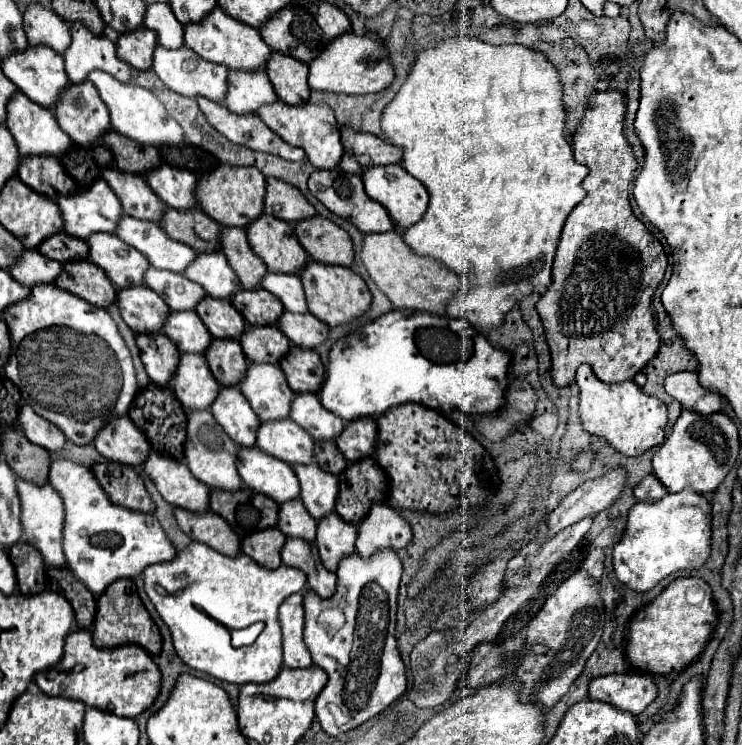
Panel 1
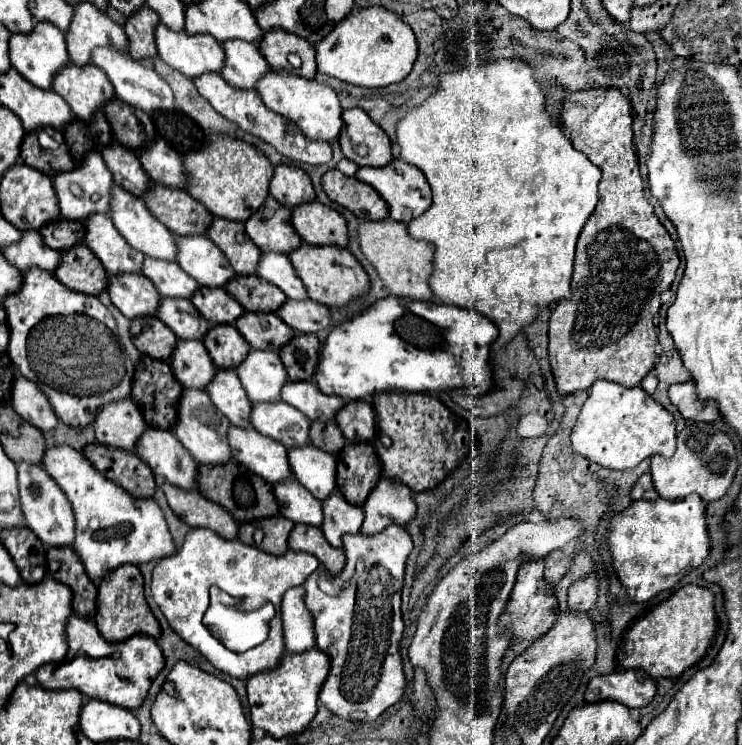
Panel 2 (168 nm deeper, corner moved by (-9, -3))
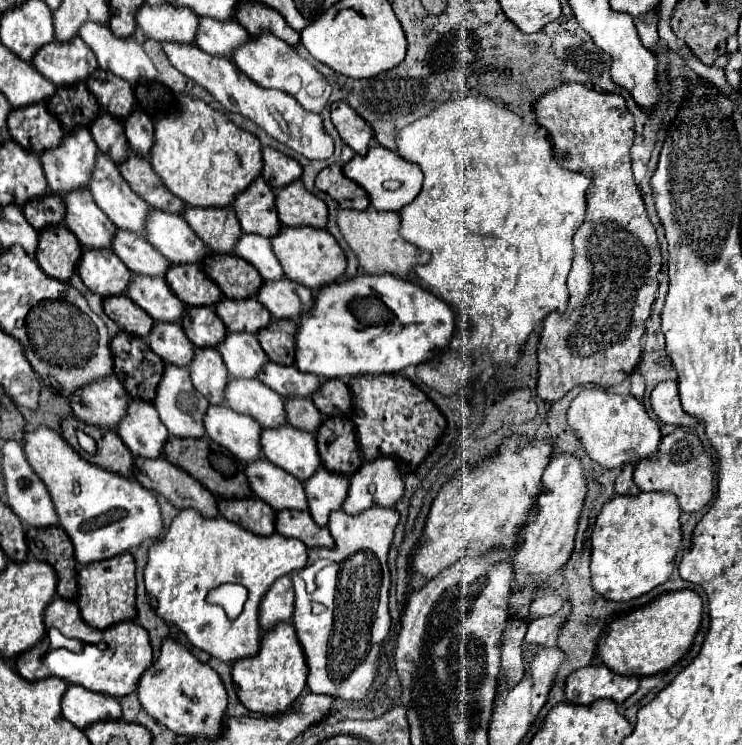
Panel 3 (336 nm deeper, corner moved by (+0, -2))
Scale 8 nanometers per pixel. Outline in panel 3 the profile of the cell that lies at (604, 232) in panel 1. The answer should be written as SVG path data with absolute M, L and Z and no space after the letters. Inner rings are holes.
M564 83L556 89L552 89L550 93L544 93L536 105L534 105L534 113L536 113L536 121L538 125L542 125L548 131L550 143L552 143L552 151L554 151L554 159L558 161L558 165L562 165L568 171L576 171L576 173L584 173L592 179L588 193L586 193L586 221L582 223L582 227L576 231L574 235L574 263L572 263L572 271L568 275L568 289L570 289L570 303L568 309L564 313L550 313L544 321L544 329L542 329L542 337L538 343L538 361L540 361L540 369L538 369L538 383L536 383L536 393L542 401L546 403L554 403L558 399L564 397L564 393L568 393L572 387L576 385L618 385L622 381L626 381L632 373L632 369L638 365L640 361L640 353L642 353L642 335L644 335L644 325L646 319L650 317L650 309L652 303L656 299L656 291L658 291L658 273L662 267L662 257L660 257L660 247L658 247L658 239L656 239L656 231L646 215L646 207L642 201L642 195L638 191L638 185L634 183L632 177L632 169L630 169L630 147L634 143L634 117L632 113L626 109L624 97L622 95L610 95L610 93L598 93L594 89L588 89L580 83Z

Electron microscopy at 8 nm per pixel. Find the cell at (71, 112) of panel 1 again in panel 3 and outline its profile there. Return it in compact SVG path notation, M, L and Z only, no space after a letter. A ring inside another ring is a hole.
M74 37L74 41L66 43L54 41L50 45L44 45L38 49L32 63L54 85L72 85L86 81L90 73L98 69L92 49L88 49L80 37Z

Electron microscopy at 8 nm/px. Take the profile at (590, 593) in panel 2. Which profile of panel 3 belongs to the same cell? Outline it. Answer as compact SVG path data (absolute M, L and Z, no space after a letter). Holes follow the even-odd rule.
M564 603L564 607L546 619L532 619L524 637L524 651L530 649L532 645L542 645L542 647L554 647L556 645L556 637L558 637L558 629L564 623L566 615L570 611L570 605Z

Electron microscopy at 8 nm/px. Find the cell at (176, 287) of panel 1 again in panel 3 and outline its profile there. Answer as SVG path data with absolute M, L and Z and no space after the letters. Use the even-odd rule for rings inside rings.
M124 229L116 231L112 239L112 251L134 273L164 277L166 269L170 267L166 257L162 257L162 253L158 253L146 239L142 239L136 233L124 231Z

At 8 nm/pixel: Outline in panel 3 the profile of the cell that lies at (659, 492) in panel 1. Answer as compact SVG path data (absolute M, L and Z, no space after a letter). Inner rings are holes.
M624 465L622 467L622 473L618 475L616 483L614 483L614 491L618 495L638 495L638 487L634 485L632 481L632 471L634 471L634 465Z

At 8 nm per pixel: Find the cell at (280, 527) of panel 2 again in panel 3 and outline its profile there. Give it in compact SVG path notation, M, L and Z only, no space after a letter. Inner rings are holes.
M218 497L218 511L232 523L256 533L256 535L272 535L276 511L270 509L262 499L224 499Z

